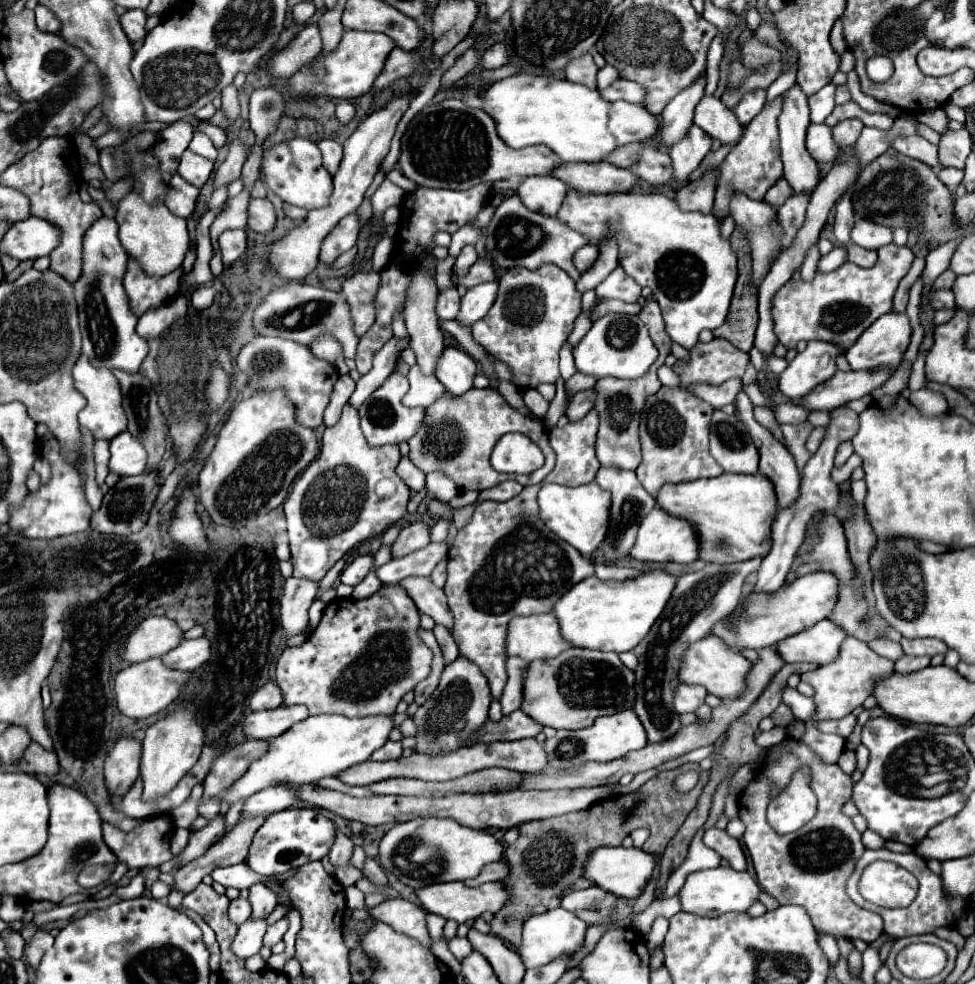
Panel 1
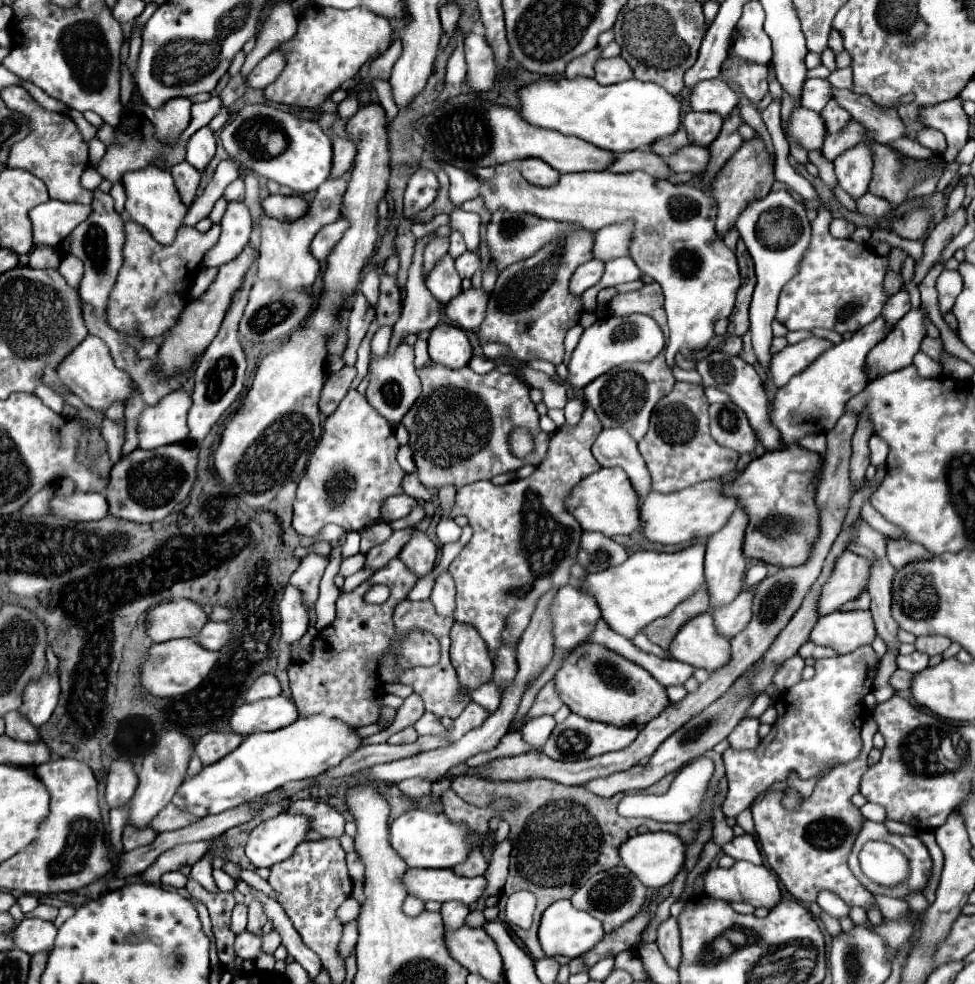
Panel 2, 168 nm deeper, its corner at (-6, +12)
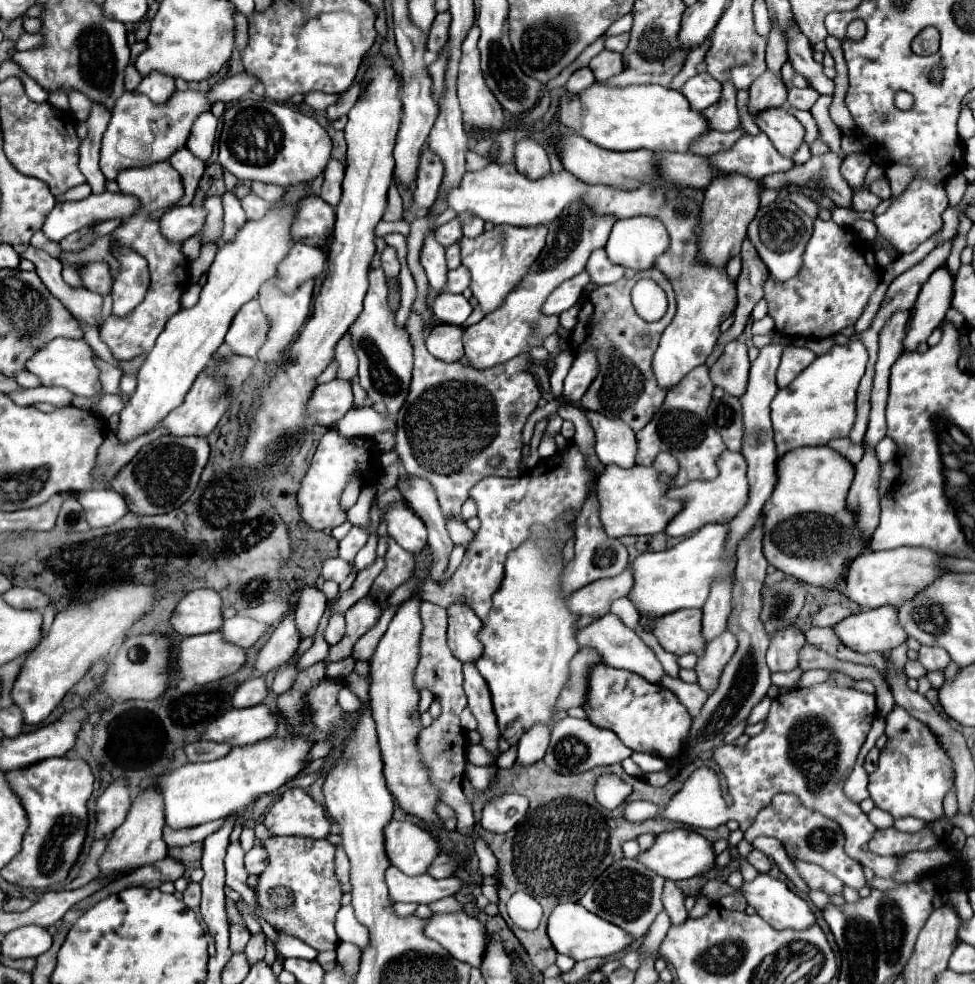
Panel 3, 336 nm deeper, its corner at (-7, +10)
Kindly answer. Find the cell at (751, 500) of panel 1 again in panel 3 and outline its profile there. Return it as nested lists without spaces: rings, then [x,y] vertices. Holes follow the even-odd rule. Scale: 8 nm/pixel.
[[[803,447],[789,451],[779,459],[779,483],[771,499],[763,507],[763,523],[767,527],[767,535],[763,539],[763,553],[775,569],[823,591],[835,591],[839,587],[845,587],[847,563],[853,563],[861,553],[869,549],[869,543],[863,543],[859,535],[857,517],[847,509],[847,493],[853,483],[853,475],[853,463],[831,447]]]

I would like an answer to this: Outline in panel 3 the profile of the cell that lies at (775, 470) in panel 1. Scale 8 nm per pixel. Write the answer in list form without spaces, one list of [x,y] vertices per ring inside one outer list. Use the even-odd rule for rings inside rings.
[[[731,341],[725,347],[723,355],[709,369],[709,375],[717,387],[725,389],[735,397],[741,397],[747,387],[747,375],[749,375],[747,345],[741,341]]]

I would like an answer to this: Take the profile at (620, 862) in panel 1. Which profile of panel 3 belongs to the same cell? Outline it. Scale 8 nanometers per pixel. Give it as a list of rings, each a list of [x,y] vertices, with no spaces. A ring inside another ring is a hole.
[[[673,829],[673,831],[661,833],[655,839],[653,847],[649,851],[641,853],[637,859],[645,867],[655,869],[655,873],[663,875],[665,879],[679,881],[679,879],[691,879],[697,875],[705,875],[711,869],[715,869],[715,857],[717,855],[715,855],[713,843],[709,839],[705,839],[703,835],[699,835],[697,831],[691,831],[691,829]]]

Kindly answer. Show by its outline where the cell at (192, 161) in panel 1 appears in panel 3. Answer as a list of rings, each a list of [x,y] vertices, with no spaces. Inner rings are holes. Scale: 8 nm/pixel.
[[[205,111],[195,119],[191,135],[187,139],[187,149],[199,155],[199,159],[207,161],[211,151],[213,151],[213,141],[215,141],[215,129],[217,129],[217,117],[211,111]]]

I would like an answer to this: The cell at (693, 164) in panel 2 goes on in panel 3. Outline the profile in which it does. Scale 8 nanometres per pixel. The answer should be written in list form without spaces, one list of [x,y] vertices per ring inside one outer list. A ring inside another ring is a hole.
[[[743,135],[729,151],[711,155],[711,165],[725,173],[741,173],[751,179],[763,179],[765,175],[789,171],[795,163],[783,157],[767,139],[767,135]]]

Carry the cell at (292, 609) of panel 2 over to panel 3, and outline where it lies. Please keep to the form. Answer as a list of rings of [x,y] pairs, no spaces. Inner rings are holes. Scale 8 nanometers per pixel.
[[[287,615],[271,633],[269,641],[263,645],[263,649],[257,655],[255,669],[261,675],[271,673],[273,669],[287,663],[299,645],[299,635],[295,635],[295,617]]]

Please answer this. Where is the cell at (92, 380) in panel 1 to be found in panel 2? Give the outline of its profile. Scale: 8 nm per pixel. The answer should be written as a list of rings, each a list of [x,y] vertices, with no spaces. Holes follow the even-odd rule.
[[[88,335],[58,367],[58,377],[62,383],[74,391],[88,407],[106,411],[112,403],[128,405],[130,397],[134,395],[134,387],[130,381],[130,375],[122,369],[118,369],[110,357],[110,351],[106,349],[106,343],[94,335]]]

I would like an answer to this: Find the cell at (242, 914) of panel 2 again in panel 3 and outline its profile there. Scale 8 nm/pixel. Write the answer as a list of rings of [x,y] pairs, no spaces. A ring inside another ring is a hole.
[[[231,925],[231,945],[229,945],[229,949],[233,953],[243,953],[249,937],[251,937],[251,933],[245,925]]]

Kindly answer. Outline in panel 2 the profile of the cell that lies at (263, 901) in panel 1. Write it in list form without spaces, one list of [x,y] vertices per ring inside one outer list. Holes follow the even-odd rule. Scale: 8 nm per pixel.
[[[252,899],[248,903],[248,907],[250,907],[250,913],[248,913],[248,929],[250,931],[260,931],[262,925],[268,921],[266,919],[266,913],[264,913],[264,907],[262,907],[262,903],[258,899]]]

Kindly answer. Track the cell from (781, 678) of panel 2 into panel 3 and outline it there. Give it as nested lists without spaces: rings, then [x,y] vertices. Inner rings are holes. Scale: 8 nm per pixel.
[[[797,625],[783,627],[771,635],[767,649],[767,665],[775,671],[791,671],[799,665],[799,647],[805,643],[805,633]]]

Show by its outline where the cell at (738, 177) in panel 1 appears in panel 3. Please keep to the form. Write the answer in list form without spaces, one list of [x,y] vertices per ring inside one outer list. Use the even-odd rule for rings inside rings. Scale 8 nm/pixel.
[[[725,175],[713,179],[713,183],[705,189],[705,201],[701,205],[701,215],[699,215],[701,231],[695,233],[699,261],[723,269],[727,261],[741,251],[741,243],[747,237],[747,225],[751,223],[751,219],[759,209],[759,191],[761,191],[759,181],[747,179],[743,175]]]

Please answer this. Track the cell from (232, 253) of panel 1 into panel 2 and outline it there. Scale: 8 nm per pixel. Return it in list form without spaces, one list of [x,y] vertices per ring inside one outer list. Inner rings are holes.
[[[228,203],[226,213],[222,217],[222,235],[220,241],[210,253],[204,257],[206,267],[218,267],[228,261],[234,261],[246,247],[250,237],[250,213],[246,213],[246,205],[242,203]]]

